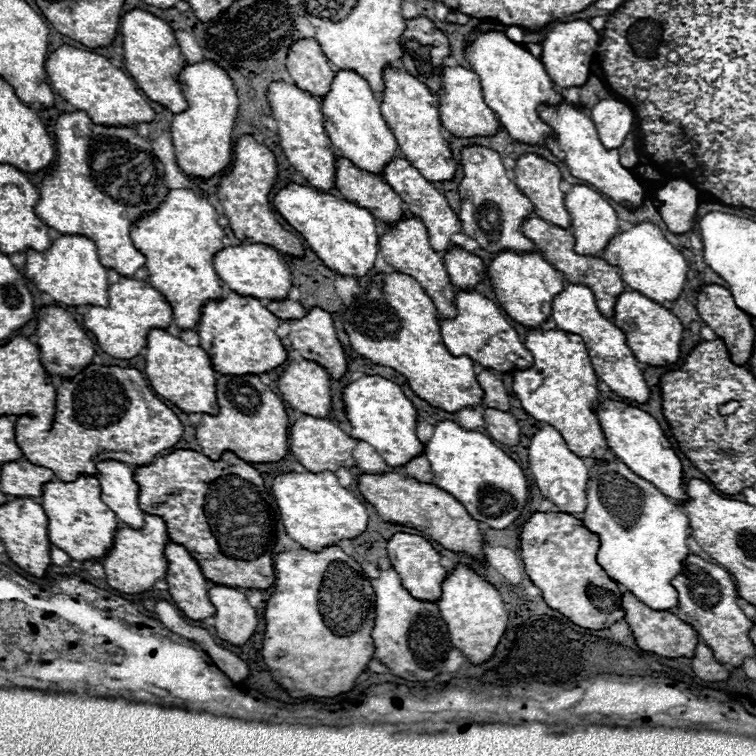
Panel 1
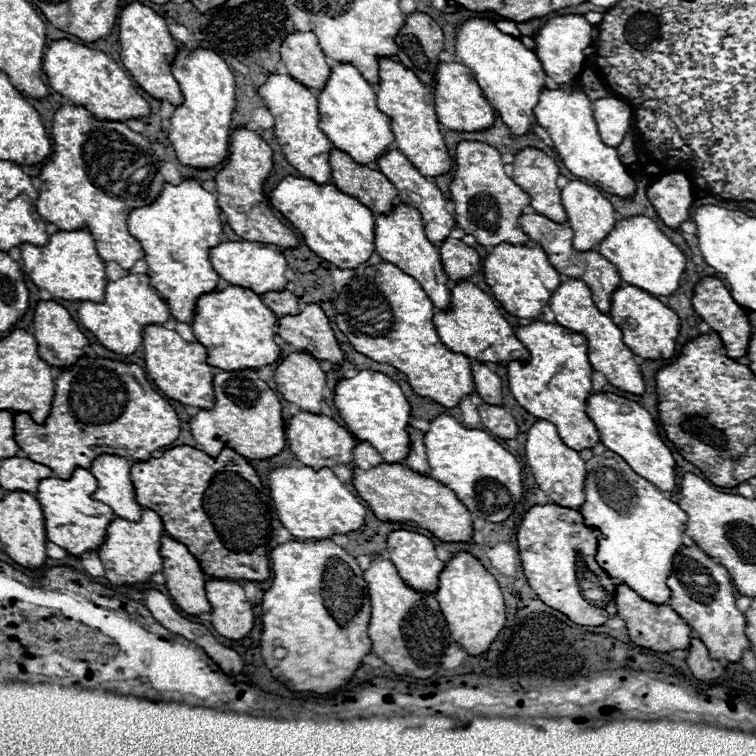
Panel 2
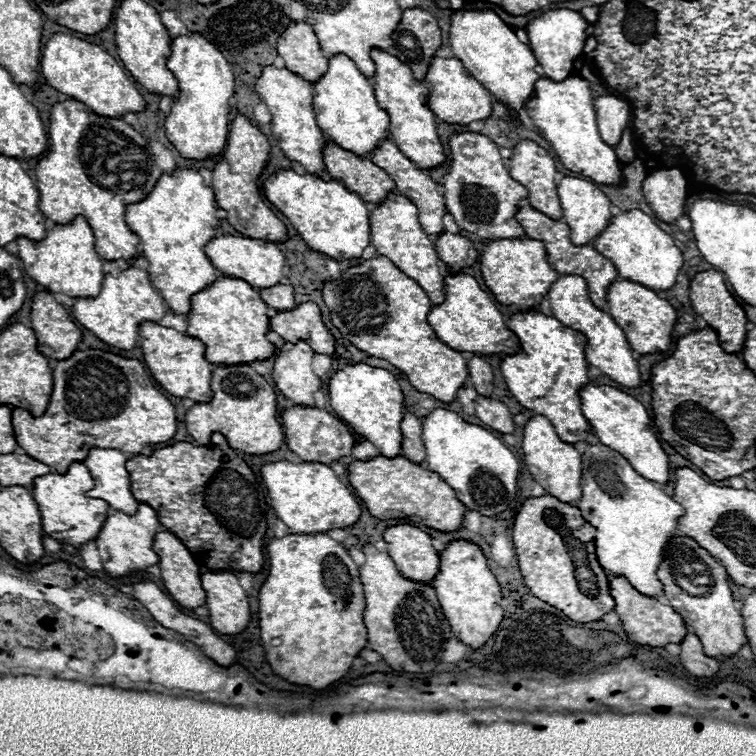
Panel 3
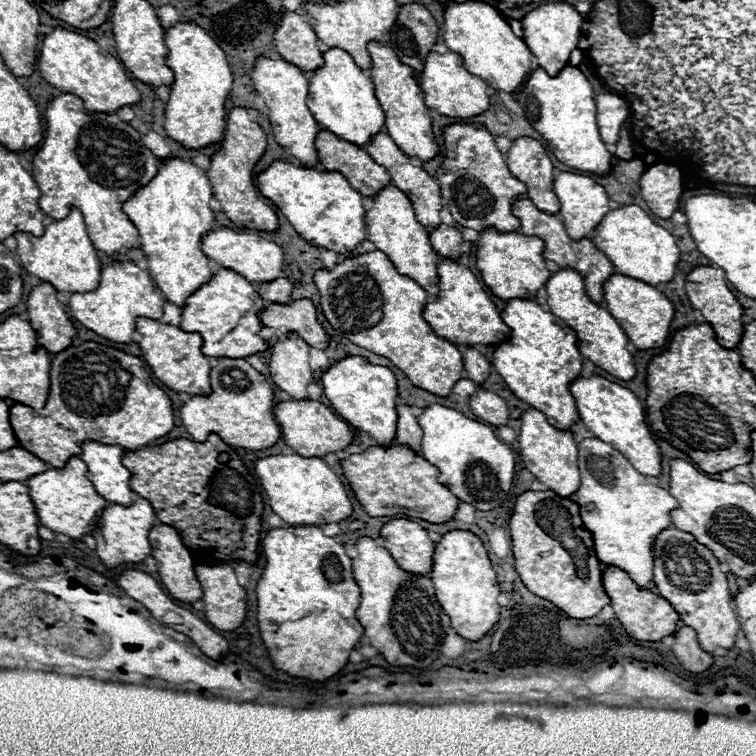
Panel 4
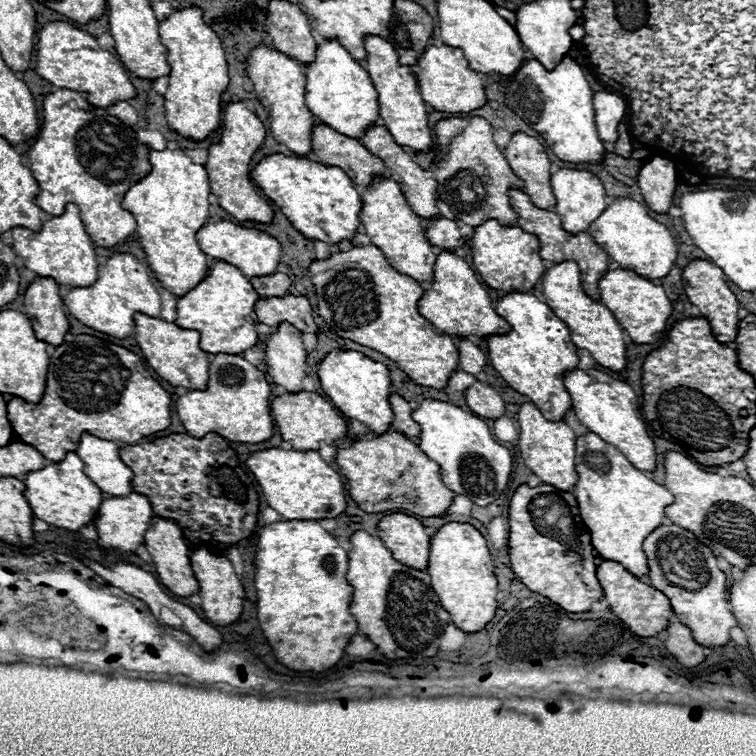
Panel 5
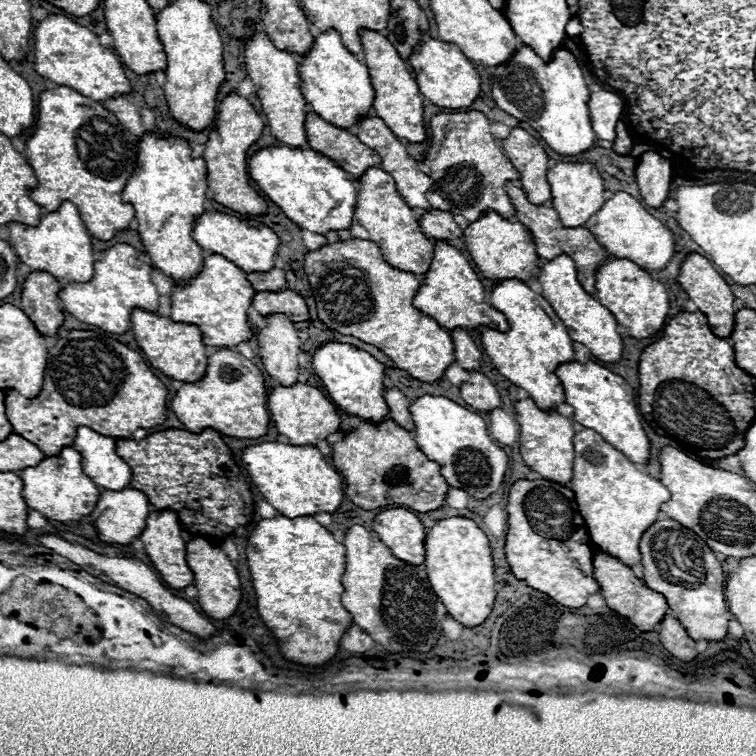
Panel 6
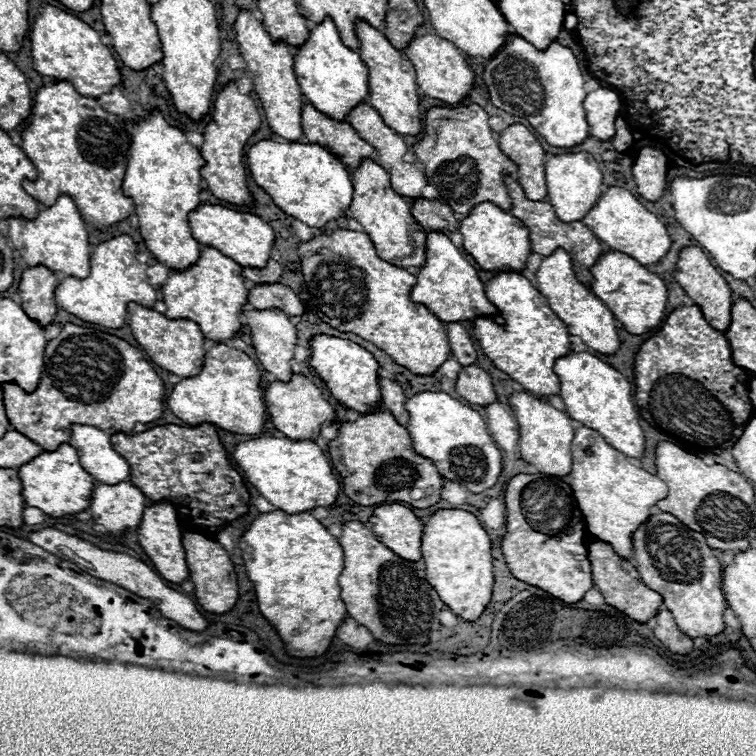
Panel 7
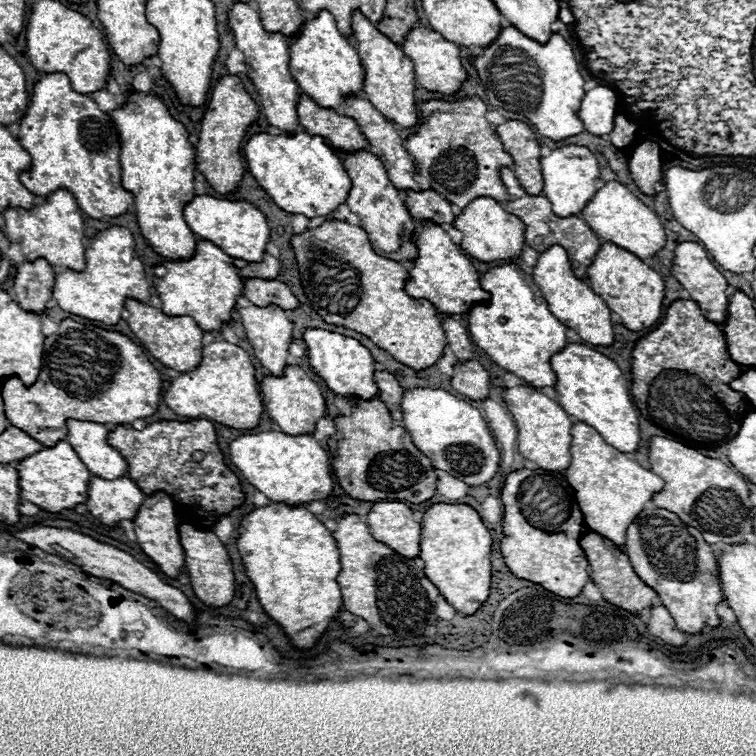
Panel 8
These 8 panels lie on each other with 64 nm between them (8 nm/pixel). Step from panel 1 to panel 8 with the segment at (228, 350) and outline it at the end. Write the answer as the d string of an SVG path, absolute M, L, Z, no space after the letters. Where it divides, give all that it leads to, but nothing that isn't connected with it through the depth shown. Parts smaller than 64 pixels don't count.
M200 238L196 242L196 252L190 260L162 260L168 268L168 274L158 278L154 276L152 286L162 300L162 310L170 316L192 316L202 330L214 332L222 324L232 320L232 310L236 298L242 294L242 278L238 276L232 258L212 244L210 240Z

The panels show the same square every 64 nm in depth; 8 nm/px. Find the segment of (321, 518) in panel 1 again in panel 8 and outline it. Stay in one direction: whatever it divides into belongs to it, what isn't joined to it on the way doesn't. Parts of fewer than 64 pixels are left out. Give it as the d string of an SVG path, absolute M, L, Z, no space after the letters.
M276 430L258 434L242 434L228 444L232 464L242 476L270 500L292 500L292 504L306 504L324 500L332 492L332 468L326 450L310 434L290 436Z

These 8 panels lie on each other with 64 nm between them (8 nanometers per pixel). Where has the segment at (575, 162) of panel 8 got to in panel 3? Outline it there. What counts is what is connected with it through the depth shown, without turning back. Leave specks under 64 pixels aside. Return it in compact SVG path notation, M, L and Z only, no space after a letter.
M564 176L558 184L562 218L570 228L574 244L590 244L592 236L608 224L610 200L590 180Z

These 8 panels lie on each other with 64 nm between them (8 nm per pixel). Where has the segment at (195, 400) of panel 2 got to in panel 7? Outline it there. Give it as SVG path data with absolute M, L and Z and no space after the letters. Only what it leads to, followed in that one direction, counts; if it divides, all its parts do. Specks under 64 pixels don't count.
M136 302L128 304L128 326L132 328L134 338L144 348L144 352L150 356L152 362L156 362L160 368L174 372L178 376L196 376L200 372L204 362L204 334L200 332L198 324L192 320L170 320L164 314L140 306Z

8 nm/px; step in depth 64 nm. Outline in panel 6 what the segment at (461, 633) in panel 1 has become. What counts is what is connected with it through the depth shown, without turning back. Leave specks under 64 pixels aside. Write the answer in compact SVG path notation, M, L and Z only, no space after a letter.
M452 516L434 522L434 526L426 532L424 548L428 582L440 596L442 604L448 608L448 614L464 626L482 624L488 618L496 598L494 562L488 536L478 528L474 520L464 516Z

